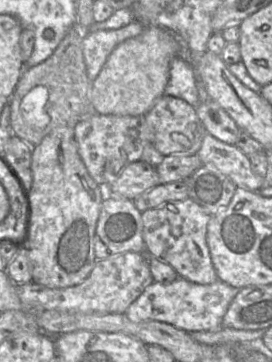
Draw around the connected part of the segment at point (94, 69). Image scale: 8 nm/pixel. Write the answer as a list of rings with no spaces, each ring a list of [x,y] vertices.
[[[133,20],[127,26],[116,30],[88,32],[82,40],[82,52],[89,81],[96,79],[116,46],[129,38],[138,36],[144,29],[143,24]]]

